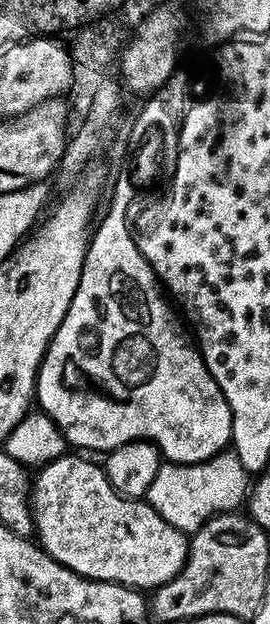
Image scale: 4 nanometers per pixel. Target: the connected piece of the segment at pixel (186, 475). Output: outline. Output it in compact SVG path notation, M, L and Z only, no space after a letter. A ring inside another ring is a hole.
M233 451L218 452L212 458L195 464L162 462L152 479L145 499L176 530L193 534L221 512L233 512L243 507L252 484L251 473Z

